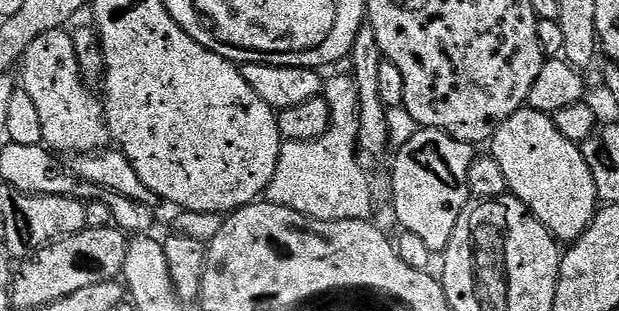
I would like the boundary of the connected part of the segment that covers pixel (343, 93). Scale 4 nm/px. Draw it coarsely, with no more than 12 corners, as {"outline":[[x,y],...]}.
{"outline":[[347,73],[322,97],[330,128],[284,142],[267,201],[314,220],[367,219]]}

